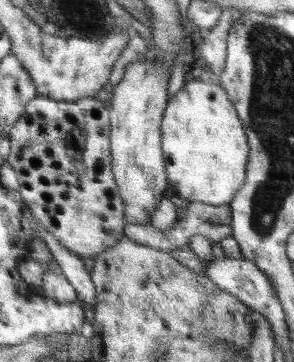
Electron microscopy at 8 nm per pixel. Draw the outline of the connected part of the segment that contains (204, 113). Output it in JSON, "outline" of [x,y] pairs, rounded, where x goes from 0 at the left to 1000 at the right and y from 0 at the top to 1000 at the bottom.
{"outline":[[[680,215],[629,227],[599,262],[575,271],[548,356],[582,530],[609,533],[643,558],[759,566],[793,552],[803,533],[833,511],[840,489],[850,403],[827,343],[776,254],[752,235],[687,224]]]}

